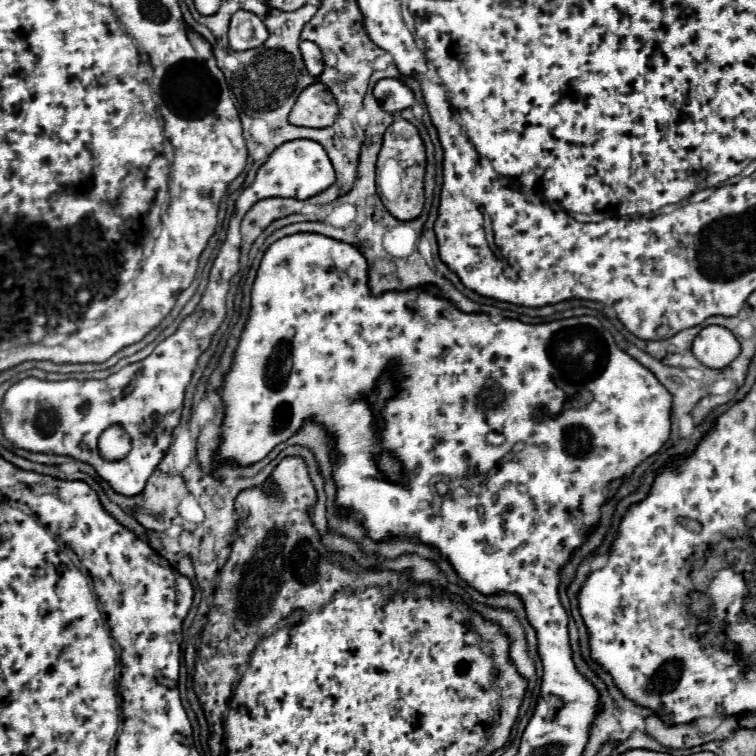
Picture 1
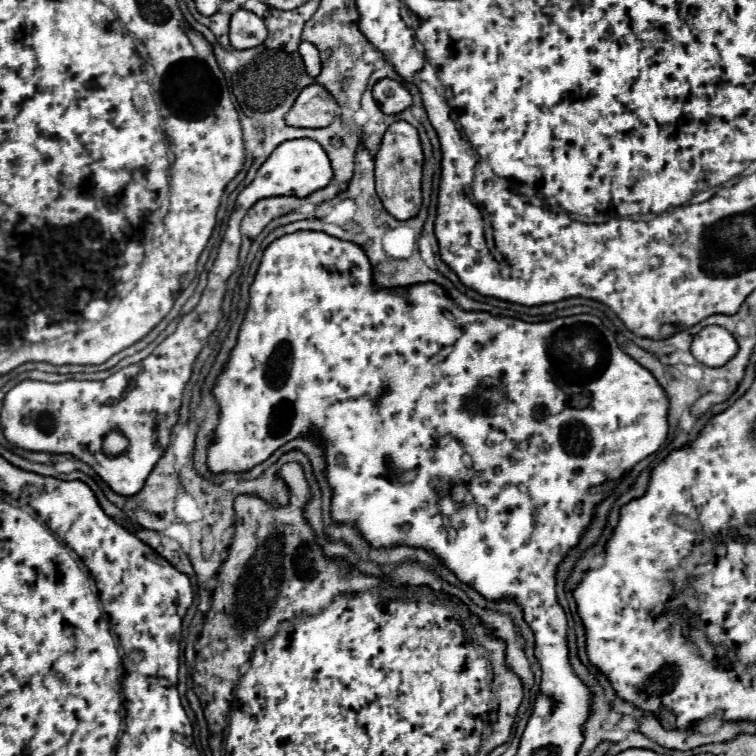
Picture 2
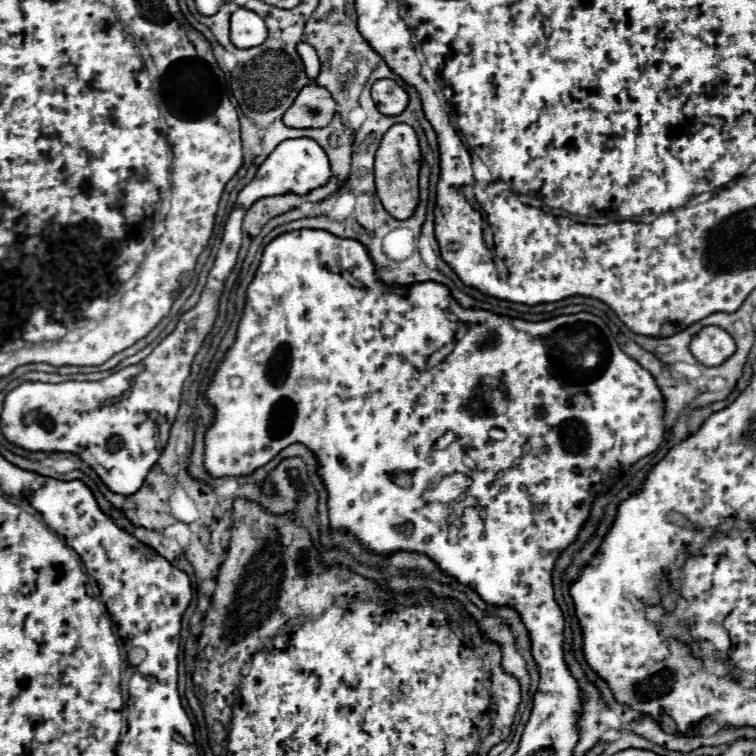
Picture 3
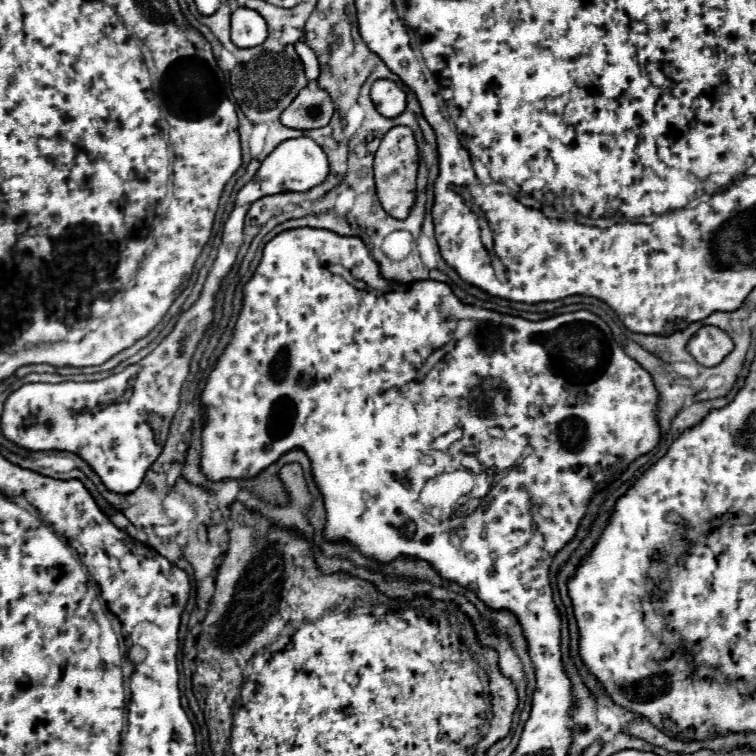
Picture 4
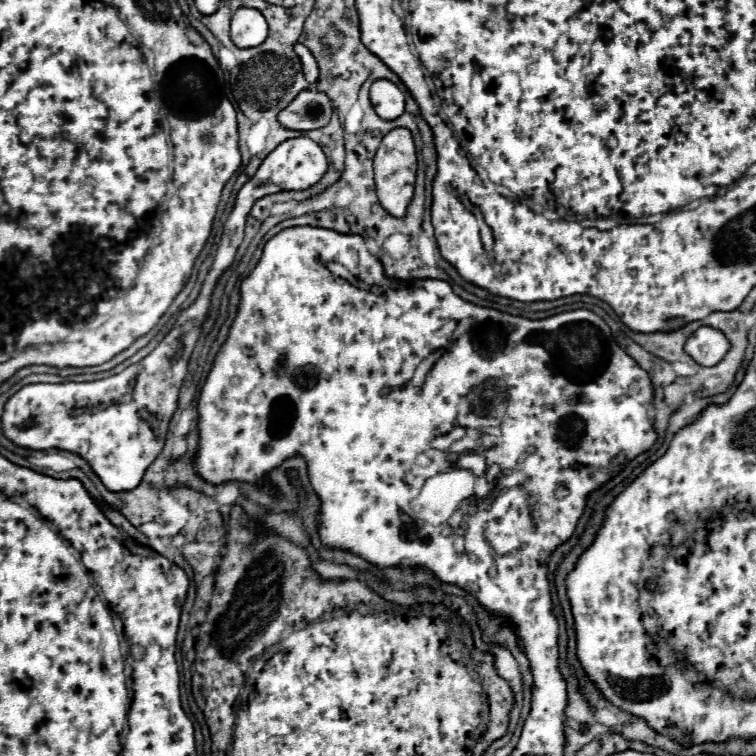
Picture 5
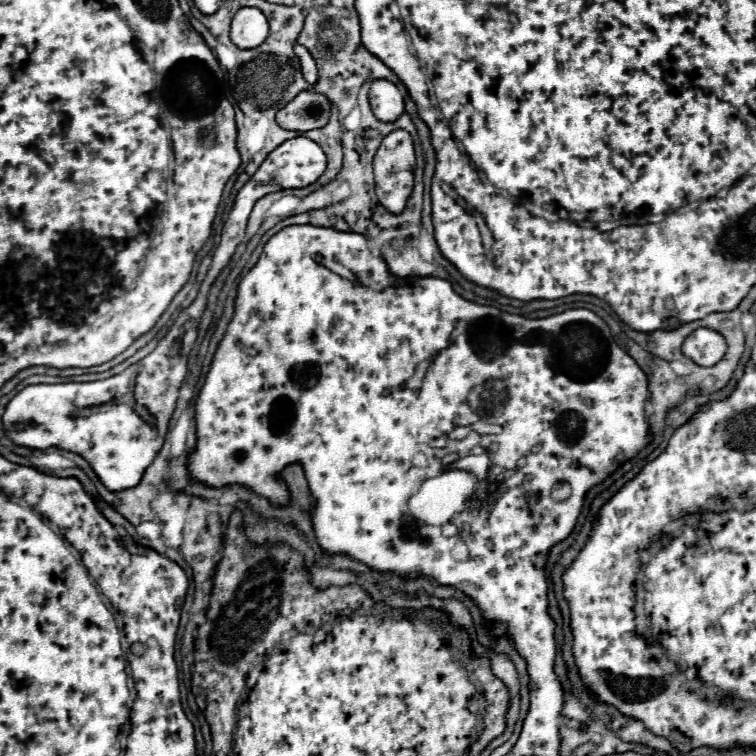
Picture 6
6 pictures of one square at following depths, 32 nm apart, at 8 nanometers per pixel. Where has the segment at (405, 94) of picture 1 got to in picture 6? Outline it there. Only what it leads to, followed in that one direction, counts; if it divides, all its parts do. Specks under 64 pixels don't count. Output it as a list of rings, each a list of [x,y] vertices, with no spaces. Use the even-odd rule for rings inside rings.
[[[374,80],[368,92],[372,112],[382,122],[394,122],[404,114],[404,100],[398,88],[388,80]]]

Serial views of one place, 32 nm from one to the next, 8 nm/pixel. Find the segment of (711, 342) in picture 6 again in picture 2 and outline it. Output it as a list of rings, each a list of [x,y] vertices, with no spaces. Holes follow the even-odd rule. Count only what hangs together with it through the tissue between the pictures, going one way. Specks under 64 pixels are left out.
[[[706,326],[692,340],[692,354],[704,366],[724,366],[736,352],[734,336],[720,326]]]

